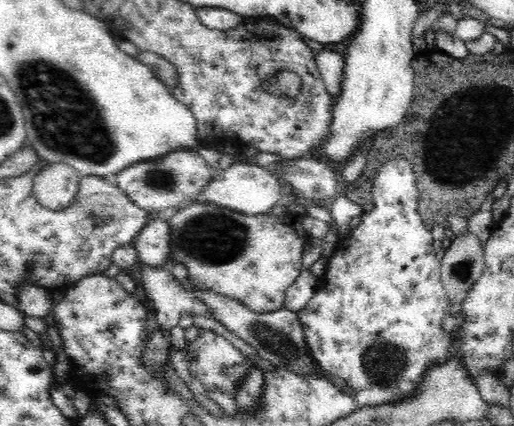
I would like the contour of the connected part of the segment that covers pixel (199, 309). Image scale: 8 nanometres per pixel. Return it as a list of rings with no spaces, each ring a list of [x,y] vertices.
[[[145,266],[140,270],[140,281],[146,292],[146,302],[154,310],[158,328],[171,330],[178,325],[182,315],[200,315],[214,319],[206,302],[194,296],[194,292],[172,274],[170,266]]]

